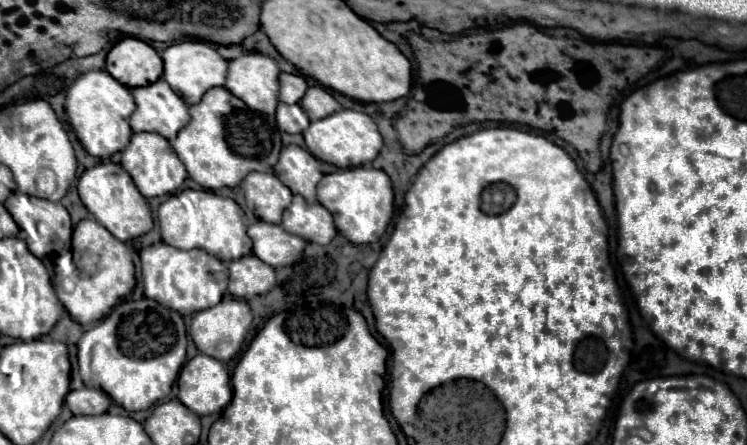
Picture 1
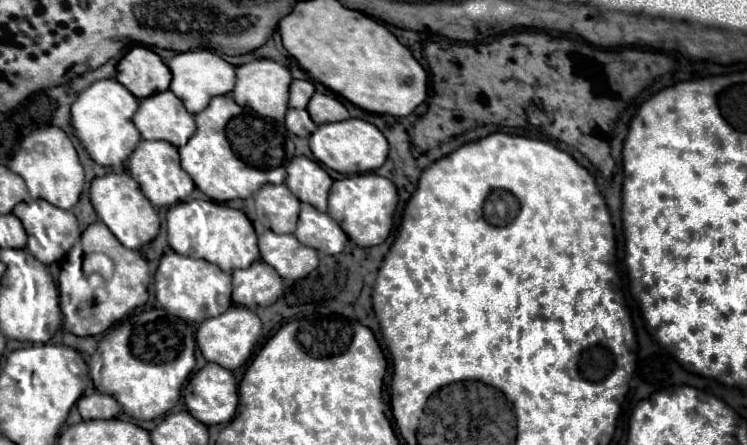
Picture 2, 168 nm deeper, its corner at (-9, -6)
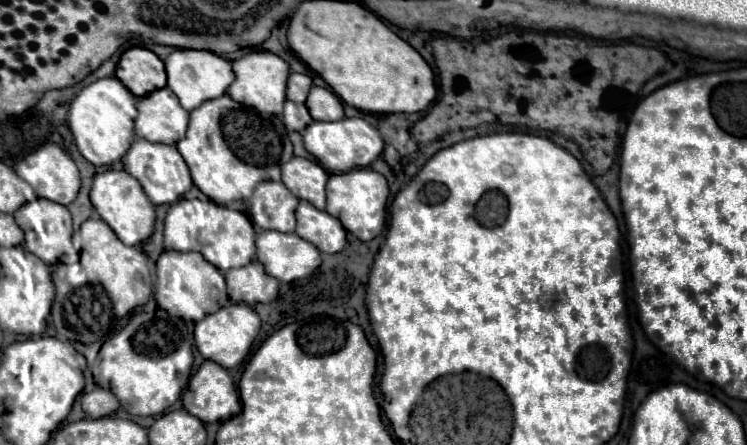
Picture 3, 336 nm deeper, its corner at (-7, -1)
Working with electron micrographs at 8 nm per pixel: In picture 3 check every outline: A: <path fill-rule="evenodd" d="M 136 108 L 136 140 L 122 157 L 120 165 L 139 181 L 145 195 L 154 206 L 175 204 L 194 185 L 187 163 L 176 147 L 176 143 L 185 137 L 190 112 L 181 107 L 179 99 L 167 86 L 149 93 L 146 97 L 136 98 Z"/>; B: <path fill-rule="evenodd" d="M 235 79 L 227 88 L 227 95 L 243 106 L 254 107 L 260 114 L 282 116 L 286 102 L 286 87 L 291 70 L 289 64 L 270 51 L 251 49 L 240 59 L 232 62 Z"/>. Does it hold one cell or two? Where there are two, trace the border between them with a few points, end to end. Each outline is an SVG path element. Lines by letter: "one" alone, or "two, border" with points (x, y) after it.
A: two, border (136, 138), (140, 137), (151, 142), (175, 145)
B: one

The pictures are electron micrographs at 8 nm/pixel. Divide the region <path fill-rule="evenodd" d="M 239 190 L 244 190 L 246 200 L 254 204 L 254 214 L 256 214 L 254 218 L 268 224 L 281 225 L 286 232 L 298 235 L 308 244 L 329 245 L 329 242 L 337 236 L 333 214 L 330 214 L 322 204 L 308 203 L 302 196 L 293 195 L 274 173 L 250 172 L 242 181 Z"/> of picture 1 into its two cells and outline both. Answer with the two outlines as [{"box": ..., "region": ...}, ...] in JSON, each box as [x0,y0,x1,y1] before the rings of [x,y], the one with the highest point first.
[{"box":[239,172,293,225],"region":[[[250,172],[242,181],[239,190],[244,190],[246,200],[254,204],[254,218],[268,224],[281,225],[283,212],[292,203],[293,194],[287,186],[284,186],[274,173]]]},{"box":[281,195,337,245],"region":[[[293,195],[292,203],[283,212],[281,226],[290,234],[314,243],[314,245],[329,245],[337,236],[333,214],[322,204],[308,203],[305,198]]]}]

